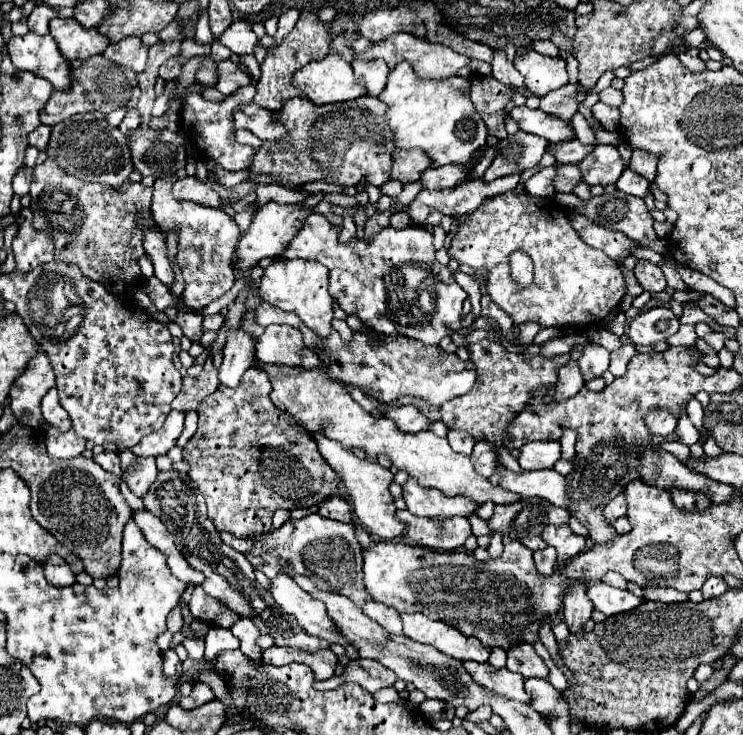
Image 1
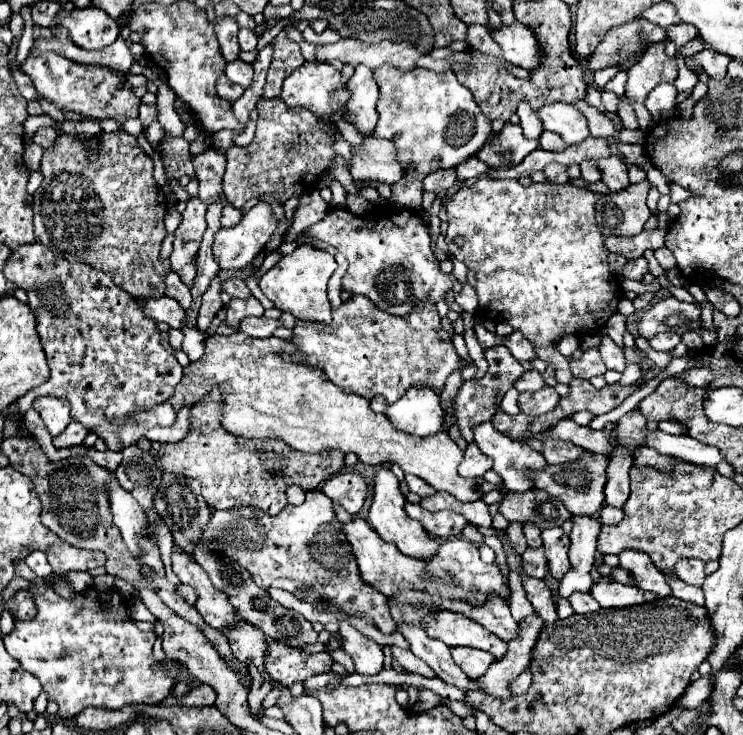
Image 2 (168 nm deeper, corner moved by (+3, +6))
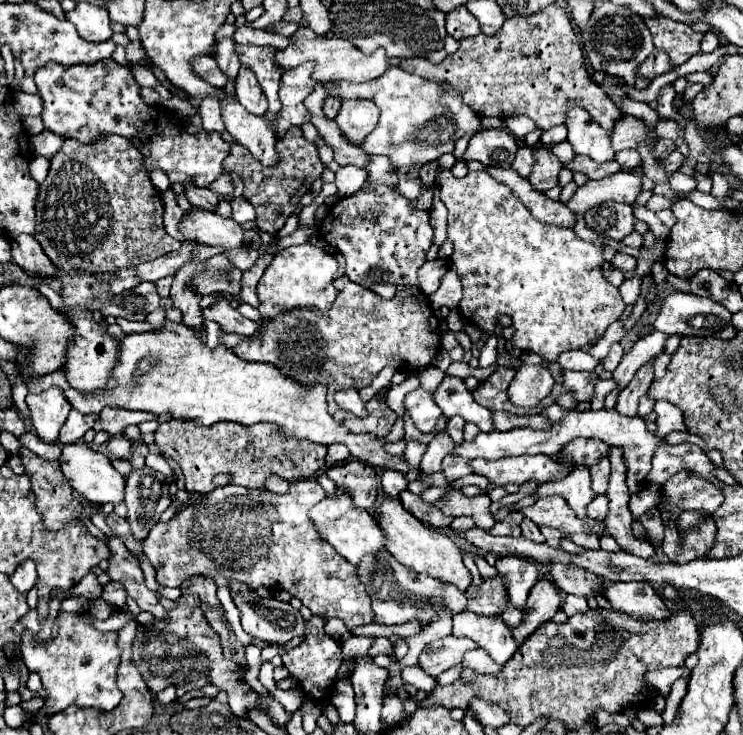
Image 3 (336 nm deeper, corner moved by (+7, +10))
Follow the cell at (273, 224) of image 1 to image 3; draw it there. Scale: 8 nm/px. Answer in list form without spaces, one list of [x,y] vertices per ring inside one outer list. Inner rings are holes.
[[[196,210],[182,218],[180,232],[186,240],[200,240],[200,244],[222,246],[224,250],[238,250],[244,246],[244,228],[214,212]]]

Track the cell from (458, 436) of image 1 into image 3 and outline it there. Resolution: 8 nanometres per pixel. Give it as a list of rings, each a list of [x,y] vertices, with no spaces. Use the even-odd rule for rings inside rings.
[[[454,416],[454,418],[448,420],[446,430],[448,430],[448,434],[452,436],[454,444],[462,444],[462,442],[464,442],[464,438],[462,438],[462,428],[464,428],[464,424],[466,424],[466,422],[460,420],[460,416]]]

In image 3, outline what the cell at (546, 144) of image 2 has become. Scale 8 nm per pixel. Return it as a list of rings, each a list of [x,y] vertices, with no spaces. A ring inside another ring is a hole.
[[[554,126],[550,130],[544,130],[540,136],[540,144],[544,146],[554,146],[566,140],[566,128],[564,126]]]

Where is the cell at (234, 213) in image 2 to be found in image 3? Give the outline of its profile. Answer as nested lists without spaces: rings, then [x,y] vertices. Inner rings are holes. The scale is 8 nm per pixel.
[[[234,198],[230,204],[232,204],[232,220],[236,220],[238,224],[256,220],[256,212],[254,212],[252,204],[248,204],[248,200],[244,200],[244,198]]]

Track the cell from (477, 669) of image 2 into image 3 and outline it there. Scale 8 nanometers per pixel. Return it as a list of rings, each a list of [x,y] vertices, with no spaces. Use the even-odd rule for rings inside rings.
[[[446,636],[446,638],[434,640],[432,644],[428,644],[424,648],[424,652],[420,654],[418,664],[426,674],[436,676],[444,670],[460,666],[464,654],[470,652],[470,650],[476,650],[476,648],[478,648],[478,644],[468,640],[468,638]]]

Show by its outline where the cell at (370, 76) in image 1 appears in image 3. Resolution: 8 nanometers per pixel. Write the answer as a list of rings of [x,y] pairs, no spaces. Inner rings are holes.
[[[342,100],[336,124],[354,144],[360,144],[378,124],[378,116],[380,110],[372,100]]]

